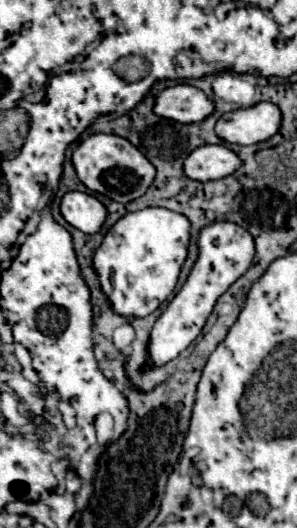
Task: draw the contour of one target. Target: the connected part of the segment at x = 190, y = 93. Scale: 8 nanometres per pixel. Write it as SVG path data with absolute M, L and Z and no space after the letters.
M176 84L158 94L154 112L168 120L190 124L208 118L214 112L214 104L204 90L190 84Z

